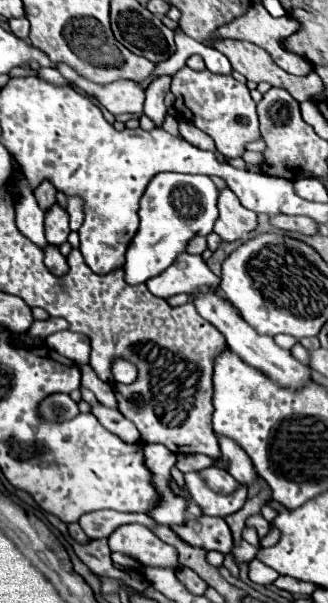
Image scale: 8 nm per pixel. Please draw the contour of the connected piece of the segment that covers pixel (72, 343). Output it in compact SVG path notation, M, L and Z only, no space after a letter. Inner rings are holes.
M65 330L65 332L51 334L49 338L45 338L45 342L49 348L59 352L61 356L71 358L75 364L87 364L89 362L91 344L89 344L89 338L85 334Z

